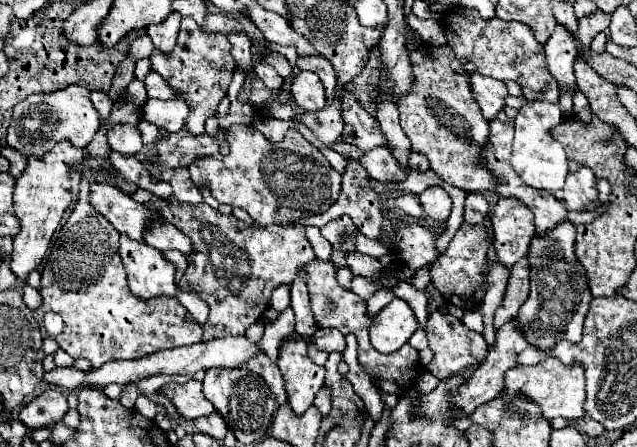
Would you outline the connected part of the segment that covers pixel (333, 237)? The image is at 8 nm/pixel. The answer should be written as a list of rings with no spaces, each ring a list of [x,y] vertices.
[[[340,216],[340,218],[336,218],[336,220],[330,220],[326,226],[320,228],[322,236],[324,236],[324,238],[332,244],[332,248],[334,248],[330,260],[332,260],[338,268],[346,266],[344,252],[354,250],[354,238],[352,238],[354,230],[356,230],[356,228],[354,228],[352,220],[346,218],[346,216]]]

